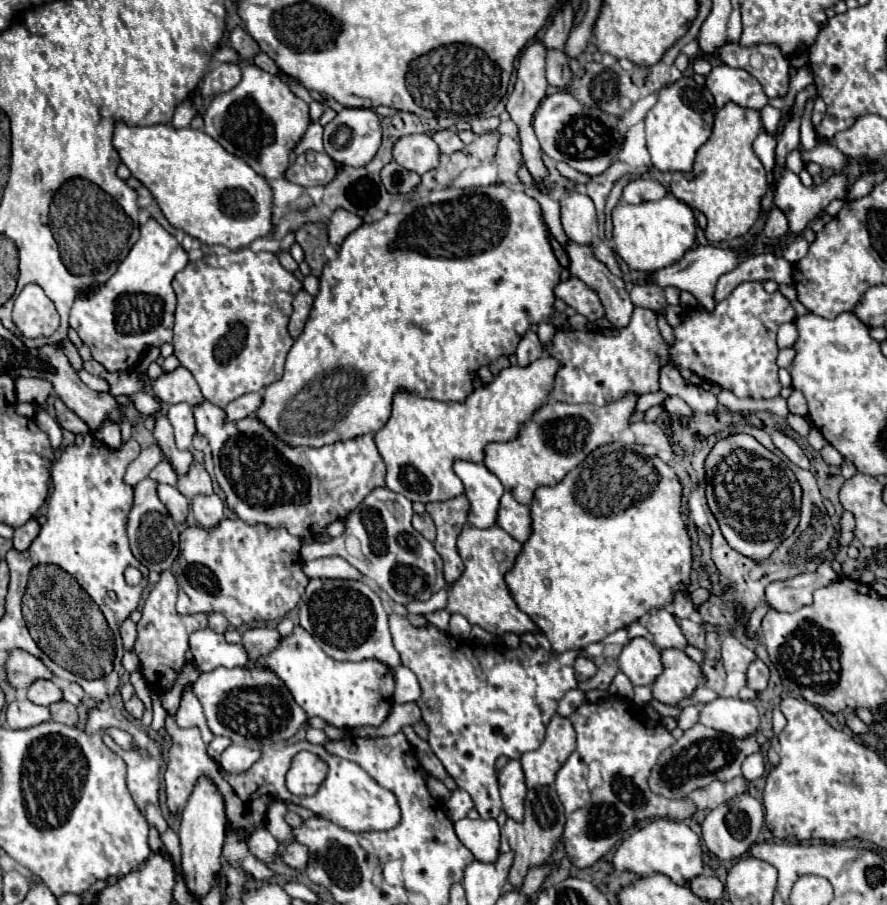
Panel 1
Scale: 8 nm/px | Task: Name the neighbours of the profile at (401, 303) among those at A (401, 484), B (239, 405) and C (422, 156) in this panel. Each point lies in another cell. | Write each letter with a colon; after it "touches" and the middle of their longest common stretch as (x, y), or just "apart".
A: touches (425, 397)
B: touches (259, 406)
C: apart

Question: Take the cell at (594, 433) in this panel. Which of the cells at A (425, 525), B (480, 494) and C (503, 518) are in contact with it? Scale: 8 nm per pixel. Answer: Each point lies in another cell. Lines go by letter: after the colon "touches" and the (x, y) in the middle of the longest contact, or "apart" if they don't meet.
A: apart
B: touches (494, 474)
C: touches (516, 499)

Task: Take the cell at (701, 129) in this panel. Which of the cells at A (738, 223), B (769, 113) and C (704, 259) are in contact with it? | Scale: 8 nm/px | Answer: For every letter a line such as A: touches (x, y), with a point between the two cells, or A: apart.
A: touches (700, 147)
B: apart
C: apart

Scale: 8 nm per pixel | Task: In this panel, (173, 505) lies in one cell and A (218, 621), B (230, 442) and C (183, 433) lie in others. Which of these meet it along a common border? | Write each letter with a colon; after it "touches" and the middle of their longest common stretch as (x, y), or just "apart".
A: apart
B: apart
C: apart

